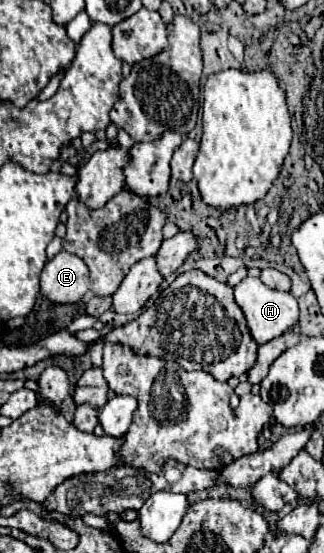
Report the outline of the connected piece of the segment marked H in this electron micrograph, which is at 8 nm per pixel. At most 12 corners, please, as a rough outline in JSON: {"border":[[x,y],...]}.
{"border":[[259,277],[233,287],[251,335],[267,343],[299,319],[291,293]]}

